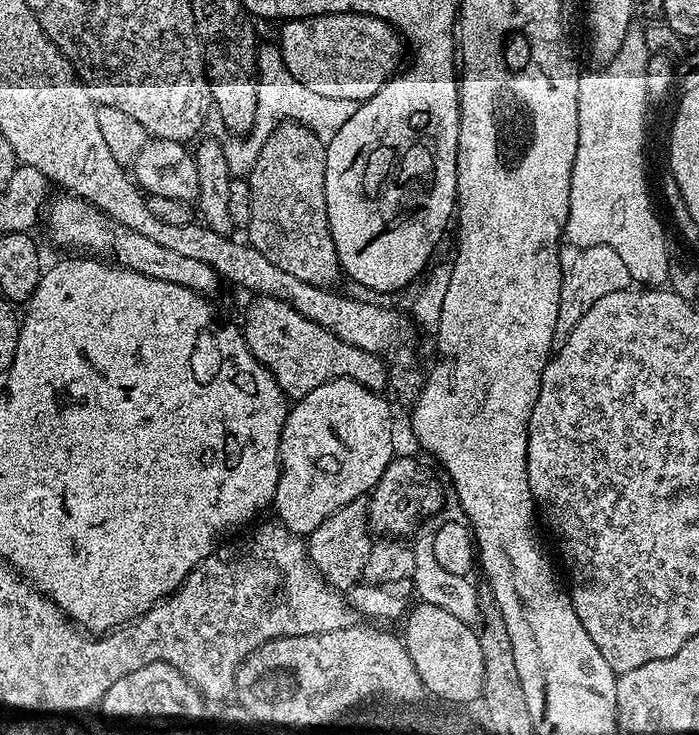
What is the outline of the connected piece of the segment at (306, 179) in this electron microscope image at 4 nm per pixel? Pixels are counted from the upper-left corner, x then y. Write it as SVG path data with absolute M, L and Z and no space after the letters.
M286 120L272 131L270 138L266 138L266 142L258 154L258 162L246 173L246 179L250 186L250 222L246 229L246 235L248 235L246 236L247 243L251 244L254 249L262 254L266 254L266 258L270 258L270 262L274 262L274 266L278 266L278 270L286 270L286 274L294 274L294 278L298 278L307 284L312 284L315 288L331 289L335 285L332 283L338 278L341 279L342 269L340 267L340 259L338 258L338 250L334 246L334 238L330 234L330 222L326 214L325 141L320 140L318 134L314 134L306 126L296 123L294 120Z

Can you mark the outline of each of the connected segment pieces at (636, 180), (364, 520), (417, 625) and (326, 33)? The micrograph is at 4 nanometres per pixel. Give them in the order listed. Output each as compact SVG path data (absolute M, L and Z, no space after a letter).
M640 26L629 28L622 42L622 50L607 61L597 72L585 71L578 82L578 150L574 154L574 166L570 178L570 210L568 225L564 227L567 243L586 246L610 246L622 254L626 270L640 286L664 286L668 284L668 271L673 261L668 257L668 240L664 228L656 217L652 196L648 193L648 172L644 169L644 131L648 128L648 104L646 90L646 66L649 51Z
M368 500L346 502L346 506L334 510L334 514L306 538L308 557L328 583L341 590L355 588L364 580L366 558L370 558L373 539L374 533L368 522Z
M423 602L417 605L403 621L402 639L410 654L410 662L414 662L414 670L418 670L418 678L422 678L425 693L432 695L433 692L438 699L445 700L440 702L448 706L472 704L475 700L477 703L482 697L482 677L486 675L477 629L439 606Z
M335 12L307 16L301 20L285 20L279 25L278 47L286 70L294 74L302 86L326 98L369 100L389 76L396 75L402 40L392 25L366 14Z

